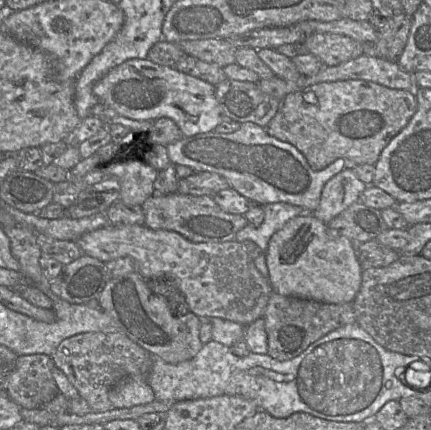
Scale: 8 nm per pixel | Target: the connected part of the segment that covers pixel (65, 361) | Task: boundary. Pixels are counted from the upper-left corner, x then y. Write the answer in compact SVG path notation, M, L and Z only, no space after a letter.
M120 332L77 334L64 339L50 357L53 365L86 400L91 412L114 409L108 397L109 390L126 377L147 379L152 367L152 355Z

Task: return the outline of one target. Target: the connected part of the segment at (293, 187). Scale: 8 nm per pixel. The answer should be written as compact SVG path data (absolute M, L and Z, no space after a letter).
M255 123L240 124L232 133L211 131L183 137L169 144L167 153L170 163L188 166L196 172L219 174L249 201L261 205L283 202L312 214L319 205L326 182L344 169L344 159L338 158L323 170L314 171L305 156L292 144L270 136L265 128Z

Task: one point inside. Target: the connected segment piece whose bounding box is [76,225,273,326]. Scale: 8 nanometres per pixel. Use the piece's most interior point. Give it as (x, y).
(220, 280)

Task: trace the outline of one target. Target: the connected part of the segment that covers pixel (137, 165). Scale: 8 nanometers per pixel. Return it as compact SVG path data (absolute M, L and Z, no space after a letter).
M130 144L121 155L121 162L108 166L109 176L120 183L119 200L122 203L142 206L146 199L153 195L153 184L158 171L143 161L140 144Z

